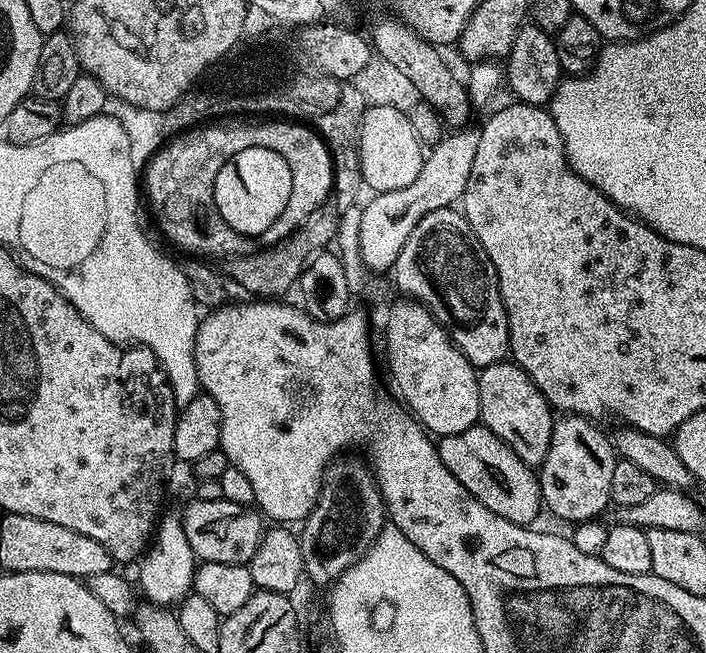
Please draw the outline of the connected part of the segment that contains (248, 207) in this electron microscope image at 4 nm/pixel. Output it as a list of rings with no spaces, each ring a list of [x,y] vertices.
[[[261,147],[239,151],[226,161],[214,180],[214,201],[218,212],[242,235],[260,238],[263,232],[277,227],[280,215],[290,202],[290,166],[281,154]]]

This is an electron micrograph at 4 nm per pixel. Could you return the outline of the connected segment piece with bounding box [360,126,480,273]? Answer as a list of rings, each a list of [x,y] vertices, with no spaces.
[[[464,126],[457,136],[448,136],[427,153],[418,178],[402,190],[390,190],[373,195],[372,201],[360,212],[360,257],[373,273],[395,269],[396,259],[406,246],[406,238],[428,212],[451,208],[463,201],[466,182],[470,182],[470,169],[474,167],[474,153],[478,151],[479,127]]]

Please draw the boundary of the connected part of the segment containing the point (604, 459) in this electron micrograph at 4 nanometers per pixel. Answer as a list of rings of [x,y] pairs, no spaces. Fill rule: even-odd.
[[[564,414],[553,423],[550,434],[550,450],[544,463],[538,469],[540,478],[540,498],[545,509],[548,508],[560,520],[595,520],[607,508],[610,508],[612,499],[610,498],[610,481],[613,480],[614,466],[618,459],[616,449],[607,435],[603,436],[595,428],[591,419],[583,416]]]

